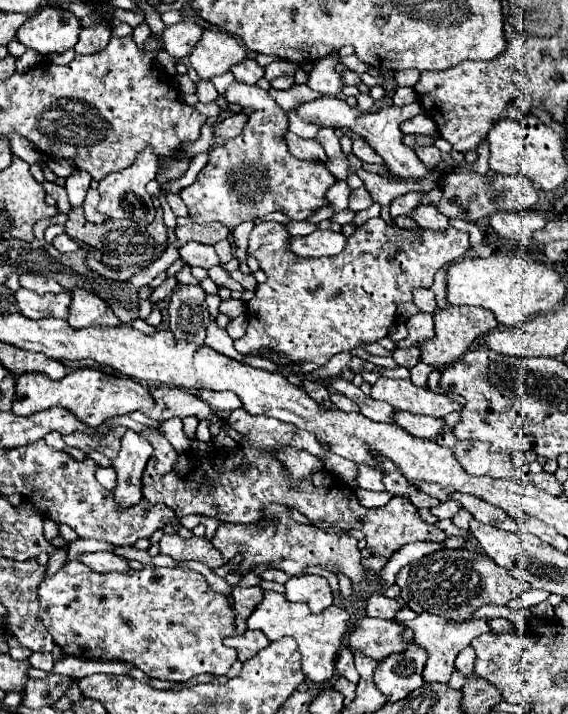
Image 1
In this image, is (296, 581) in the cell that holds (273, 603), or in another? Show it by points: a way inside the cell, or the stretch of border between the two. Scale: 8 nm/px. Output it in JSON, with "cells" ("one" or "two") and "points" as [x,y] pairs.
{"cells":"two","points":[[284,594],[289,602],[305,603],[309,610],[312,610],[315,614],[320,614],[325,608],[336,603]]}

